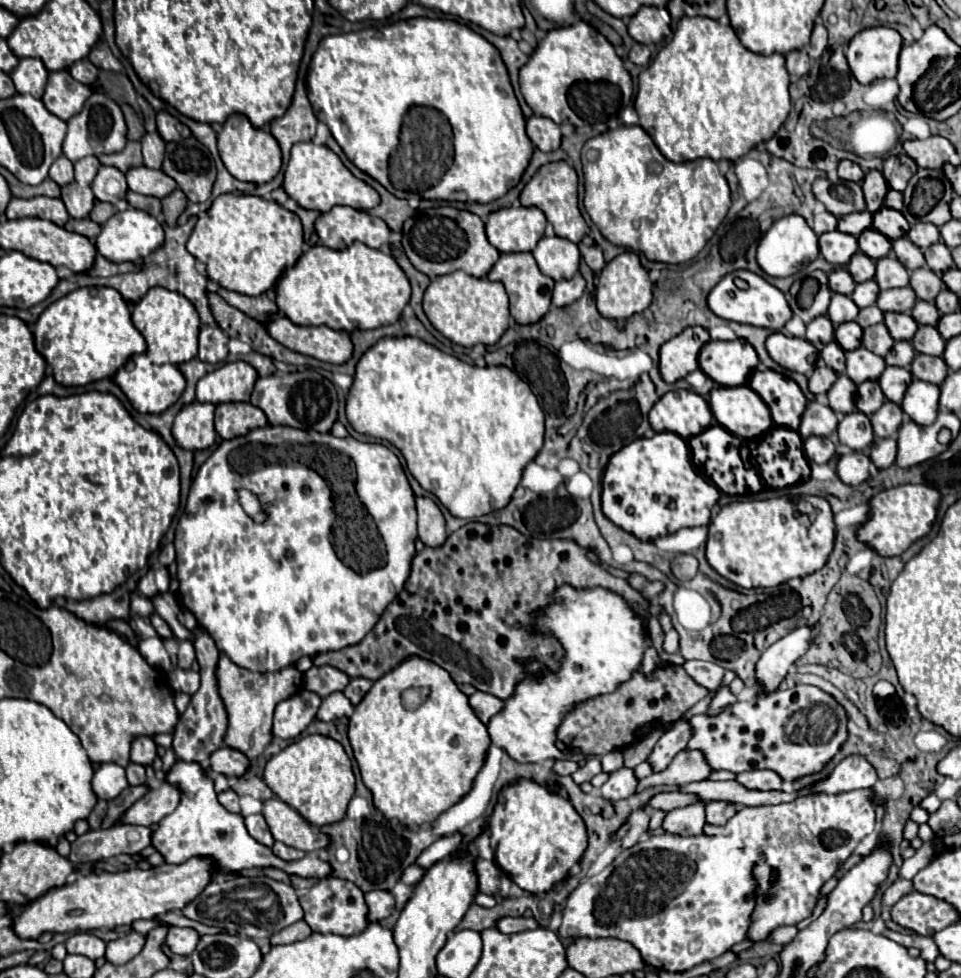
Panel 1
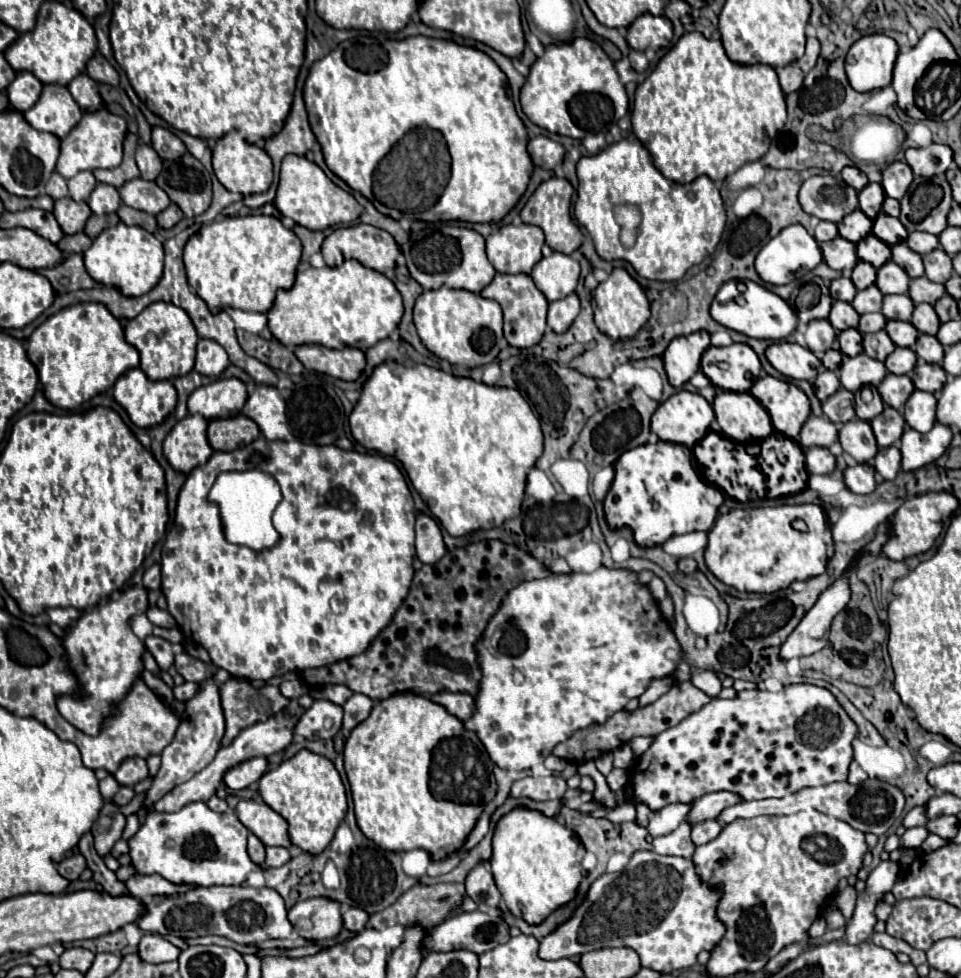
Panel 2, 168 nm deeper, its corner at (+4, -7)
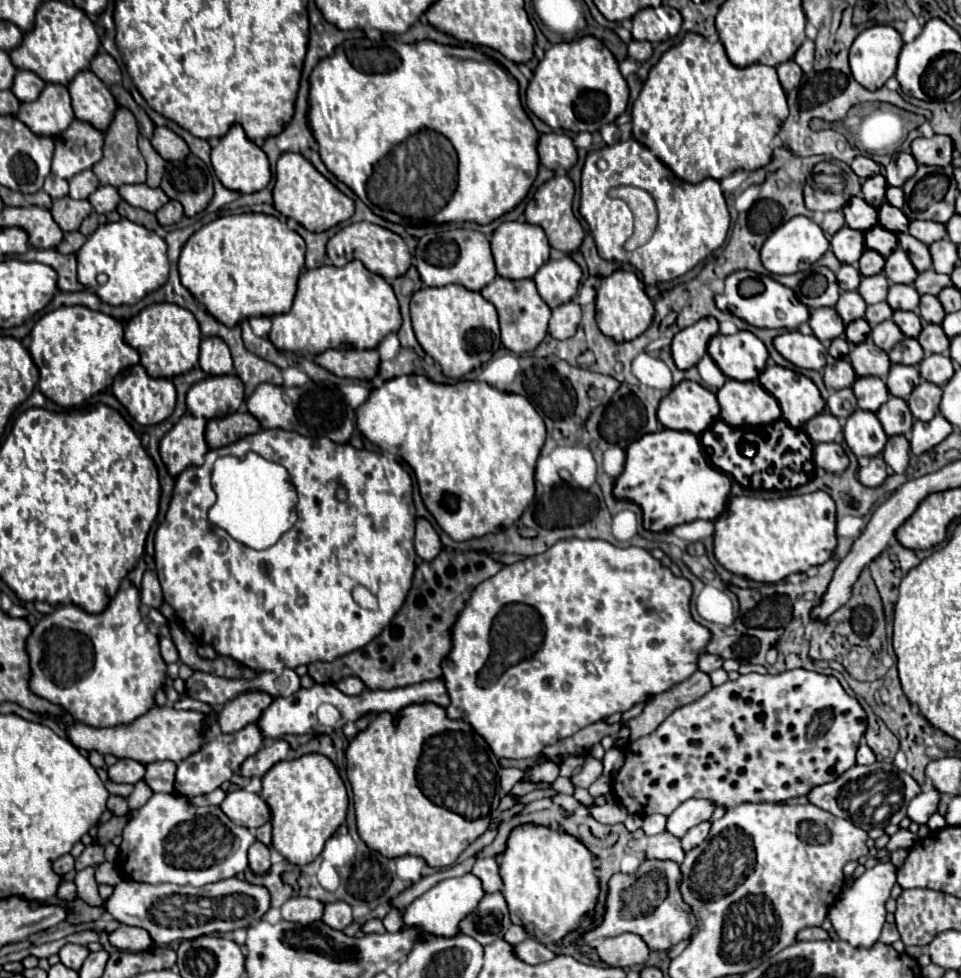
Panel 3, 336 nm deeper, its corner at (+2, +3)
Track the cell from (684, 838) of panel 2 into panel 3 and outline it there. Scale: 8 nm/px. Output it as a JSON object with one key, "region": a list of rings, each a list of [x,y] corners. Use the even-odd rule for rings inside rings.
{"region":[[[669,832],[657,834],[649,838],[649,846],[645,852],[645,858],[655,858],[655,860],[673,860],[677,864],[683,862],[685,852],[681,848],[681,840],[671,836]]]}

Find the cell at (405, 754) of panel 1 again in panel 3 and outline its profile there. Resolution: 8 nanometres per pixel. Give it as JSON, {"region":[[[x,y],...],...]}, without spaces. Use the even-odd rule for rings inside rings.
{"region":[[[437,704],[407,706],[397,722],[387,712],[379,714],[347,748],[347,778],[353,788],[359,836],[385,858],[417,856],[433,868],[451,866],[489,828],[491,810],[499,804],[499,770],[499,760],[487,742],[471,732],[471,726],[463,720],[449,720],[445,708]]]}

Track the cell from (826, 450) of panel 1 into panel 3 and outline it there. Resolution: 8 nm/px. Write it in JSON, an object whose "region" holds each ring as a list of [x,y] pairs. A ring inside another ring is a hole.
{"region":[[[835,442],[817,444],[813,458],[819,468],[823,468],[827,472],[835,472],[835,474],[845,472],[845,468],[849,466],[849,458],[847,458],[845,450],[841,448],[841,444],[835,444]]]}

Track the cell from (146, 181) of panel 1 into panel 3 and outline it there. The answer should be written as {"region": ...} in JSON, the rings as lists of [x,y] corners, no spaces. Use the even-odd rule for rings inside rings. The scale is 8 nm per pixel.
{"region":[[[129,184],[119,188],[119,196],[135,208],[143,208],[147,212],[157,212],[161,206],[169,202],[167,194],[161,188],[149,188],[147,184]]]}

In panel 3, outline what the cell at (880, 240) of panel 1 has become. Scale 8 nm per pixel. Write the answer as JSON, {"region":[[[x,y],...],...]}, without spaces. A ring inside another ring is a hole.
{"region":[[[877,224],[865,232],[865,246],[887,258],[887,254],[897,248],[897,234],[891,234],[891,230],[883,230],[883,226]]]}

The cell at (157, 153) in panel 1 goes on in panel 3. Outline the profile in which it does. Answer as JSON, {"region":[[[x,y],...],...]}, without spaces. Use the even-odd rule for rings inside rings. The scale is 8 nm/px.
{"region":[[[139,136],[139,150],[141,150],[143,158],[147,160],[147,186],[159,188],[163,172],[165,172],[165,160],[153,150],[151,142],[143,136]]]}

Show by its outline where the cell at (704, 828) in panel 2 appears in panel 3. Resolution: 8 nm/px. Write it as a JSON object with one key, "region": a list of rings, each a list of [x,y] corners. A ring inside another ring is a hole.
{"region":[[[701,822],[701,824],[693,826],[693,828],[691,828],[683,838],[681,838],[681,846],[683,846],[683,850],[689,852],[689,850],[693,850],[695,846],[699,846],[699,844],[707,838],[709,828],[711,828],[709,822]]]}

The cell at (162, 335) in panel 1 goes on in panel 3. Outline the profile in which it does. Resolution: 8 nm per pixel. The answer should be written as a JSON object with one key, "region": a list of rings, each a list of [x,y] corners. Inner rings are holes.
{"region":[[[151,304],[125,324],[125,342],[139,352],[141,366],[151,378],[173,378],[193,370],[199,360],[201,332],[195,316],[175,304]]]}

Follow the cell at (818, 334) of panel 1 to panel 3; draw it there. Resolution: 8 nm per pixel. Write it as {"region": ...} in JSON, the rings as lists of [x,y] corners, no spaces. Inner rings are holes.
{"region":[[[815,308],[811,312],[809,324],[813,328],[813,334],[823,344],[829,344],[831,340],[841,338],[845,334],[845,324],[839,314],[835,314],[835,308]]]}

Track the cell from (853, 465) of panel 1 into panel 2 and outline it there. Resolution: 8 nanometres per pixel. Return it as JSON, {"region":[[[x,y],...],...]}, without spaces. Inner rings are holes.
{"region":[[[857,464],[857,466],[851,466],[843,472],[843,478],[845,478],[845,486],[853,492],[853,494],[869,494],[875,490],[875,480],[873,480],[873,474],[875,474],[875,468],[867,464]]]}

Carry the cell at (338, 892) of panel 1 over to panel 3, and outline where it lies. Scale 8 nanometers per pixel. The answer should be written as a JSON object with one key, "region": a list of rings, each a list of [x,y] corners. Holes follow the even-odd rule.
{"region":[[[289,898],[281,906],[283,920],[299,922],[299,924],[311,924],[315,920],[321,920],[323,916],[323,904],[313,898]]]}

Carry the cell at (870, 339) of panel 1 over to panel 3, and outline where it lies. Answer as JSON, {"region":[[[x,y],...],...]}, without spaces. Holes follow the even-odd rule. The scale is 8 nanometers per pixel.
{"region":[[[887,320],[887,322],[881,322],[879,326],[875,326],[873,330],[871,330],[871,338],[873,338],[873,342],[881,348],[881,350],[885,350],[885,352],[889,352],[897,342],[901,342],[905,336],[903,336],[903,332],[899,330],[899,326],[893,322],[893,320]]]}

